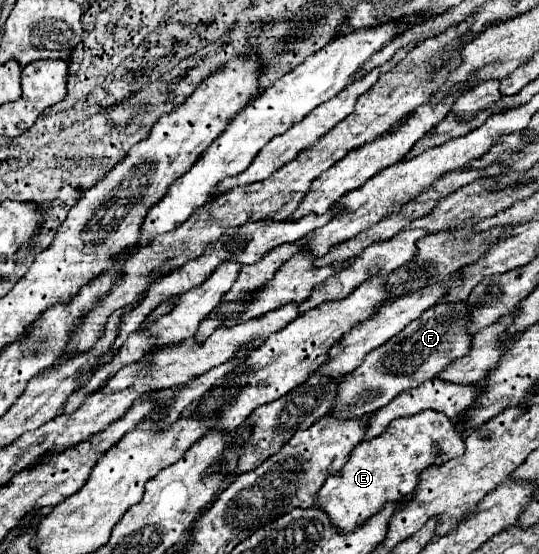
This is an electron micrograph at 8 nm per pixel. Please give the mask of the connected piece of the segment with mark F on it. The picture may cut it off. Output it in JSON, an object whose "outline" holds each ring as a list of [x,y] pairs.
{"outline":[[[468,301],[438,303],[414,319],[388,343],[370,351],[364,363],[340,379],[340,393],[336,397],[332,415],[368,415],[388,405],[402,391],[420,387],[424,381],[434,379],[452,361],[470,353],[474,335],[468,333],[470,305]]]}

